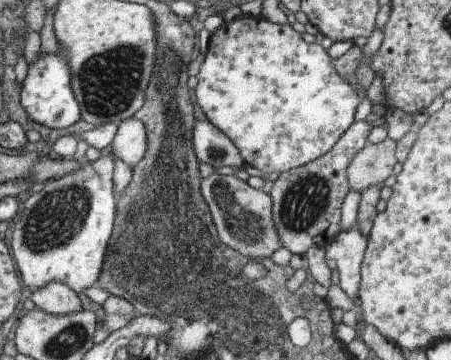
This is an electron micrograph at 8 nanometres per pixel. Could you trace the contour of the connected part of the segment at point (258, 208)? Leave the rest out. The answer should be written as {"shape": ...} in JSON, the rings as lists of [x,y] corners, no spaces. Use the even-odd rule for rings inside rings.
{"shape":[[[216,172],[200,179],[199,188],[215,225],[218,239],[231,251],[236,251],[248,259],[262,261],[282,247],[272,223],[271,201],[268,194],[250,187],[248,183],[234,176]]]}

